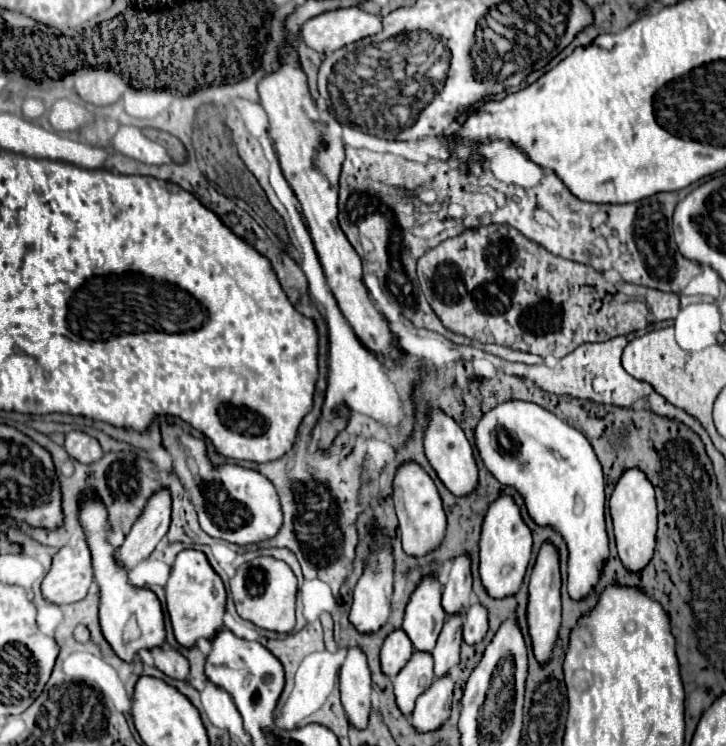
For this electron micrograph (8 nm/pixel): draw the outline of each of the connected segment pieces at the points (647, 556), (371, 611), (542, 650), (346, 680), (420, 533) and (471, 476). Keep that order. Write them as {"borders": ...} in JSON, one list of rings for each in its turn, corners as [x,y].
{"borders":[[[[626,470],[618,480],[612,498],[610,498],[610,514],[614,522],[614,536],[618,546],[618,556],[628,572],[640,574],[654,554],[654,536],[656,536],[656,502],[654,488],[646,482],[646,476],[640,470]]],[[[378,538],[376,546],[374,546],[374,554],[370,556],[370,560],[364,568],[364,574],[358,580],[356,590],[354,590],[350,622],[354,624],[356,632],[360,632],[364,636],[376,634],[390,616],[390,598],[392,598],[392,554],[390,554],[390,548],[386,546],[386,538]]],[[[544,544],[540,548],[540,554],[536,558],[536,566],[530,576],[530,596],[528,596],[528,610],[526,610],[526,620],[528,620],[528,634],[532,640],[532,650],[540,666],[546,666],[552,662],[552,652],[554,644],[558,640],[558,630],[560,630],[560,566],[558,566],[558,552],[554,546]]],[[[350,648],[342,664],[340,694],[348,722],[358,730],[368,728],[368,718],[372,712],[370,670],[366,664],[366,656],[358,648]]],[[[408,462],[398,470],[394,478],[394,504],[400,520],[402,548],[408,556],[426,556],[440,548],[446,536],[446,514],[432,478],[416,462]]],[[[432,412],[432,420],[430,426],[424,434],[424,448],[426,448],[426,458],[432,464],[432,468],[436,470],[438,478],[442,480],[442,484],[458,498],[472,494],[478,488],[478,466],[474,460],[474,452],[472,446],[468,442],[468,438],[464,436],[462,428],[448,418],[442,412]]]]}

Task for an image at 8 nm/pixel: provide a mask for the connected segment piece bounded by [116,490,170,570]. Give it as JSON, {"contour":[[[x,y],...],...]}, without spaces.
{"contour":[[[160,490],[150,498],[142,516],[134,522],[132,530],[126,534],[124,544],[116,550],[116,560],[122,568],[130,570],[144,558],[148,558],[160,538],[168,532],[170,524],[170,494]]]}

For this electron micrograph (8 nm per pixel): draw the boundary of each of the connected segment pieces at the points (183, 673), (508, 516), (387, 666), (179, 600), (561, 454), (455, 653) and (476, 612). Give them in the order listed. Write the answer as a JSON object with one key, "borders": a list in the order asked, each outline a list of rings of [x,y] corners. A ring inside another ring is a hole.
{"borders":[[[[162,648],[162,650],[152,650],[152,658],[156,662],[156,668],[162,670],[168,678],[172,680],[188,680],[190,668],[188,668],[188,660],[178,654],[172,648]]],[[[502,496],[498,498],[498,502],[494,502],[484,518],[482,524],[482,534],[480,534],[480,580],[482,586],[486,588],[486,592],[492,598],[508,598],[514,596],[524,580],[528,562],[530,562],[530,548],[532,548],[532,532],[528,530],[528,526],[524,524],[518,506],[514,504],[514,500],[510,496]]],[[[404,630],[392,632],[382,646],[382,654],[380,654],[382,672],[386,676],[394,678],[406,666],[406,662],[412,658],[412,652],[414,652],[412,642],[410,642],[410,638],[406,638]]],[[[182,550],[172,566],[170,580],[166,584],[166,608],[174,628],[174,636],[182,648],[194,648],[200,638],[214,640],[222,630],[222,618],[226,610],[226,590],[220,576],[212,570],[206,556],[198,550]]],[[[512,400],[512,402],[496,406],[494,410],[482,416],[476,428],[476,446],[490,474],[494,474],[494,478],[498,478],[498,482],[502,482],[504,486],[516,488],[516,492],[524,498],[528,516],[538,526],[552,526],[564,538],[566,548],[568,548],[570,598],[580,602],[586,596],[590,596],[592,590],[598,586],[602,570],[608,562],[608,534],[606,534],[606,494],[604,494],[602,466],[590,442],[586,440],[586,436],[538,404]],[[512,442],[518,444],[518,452],[526,460],[524,470],[520,470],[520,464],[516,460],[506,458],[506,454],[512,452]]],[[[454,614],[446,618],[442,634],[436,648],[432,650],[434,658],[434,676],[446,676],[460,662],[460,644],[462,644],[462,616]]],[[[472,604],[470,610],[464,614],[464,642],[468,646],[474,646],[484,640],[488,632],[488,616],[486,608],[482,604]]]]}

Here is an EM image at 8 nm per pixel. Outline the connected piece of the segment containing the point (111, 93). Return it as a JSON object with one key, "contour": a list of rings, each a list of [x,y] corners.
{"contour":[[[98,66],[76,70],[74,88],[84,102],[94,106],[108,106],[114,104],[124,94],[128,84],[118,72]]]}

